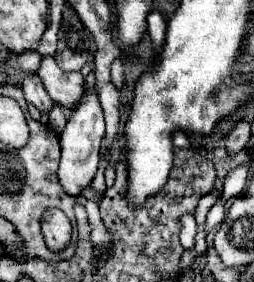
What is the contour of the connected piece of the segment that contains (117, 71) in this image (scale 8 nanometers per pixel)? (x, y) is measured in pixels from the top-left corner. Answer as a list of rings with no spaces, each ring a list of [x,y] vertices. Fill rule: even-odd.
[[[116,59],[111,65],[111,78],[117,89],[121,89],[125,84],[123,61]]]

